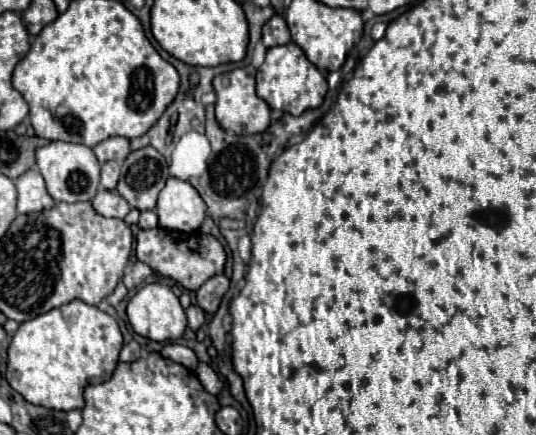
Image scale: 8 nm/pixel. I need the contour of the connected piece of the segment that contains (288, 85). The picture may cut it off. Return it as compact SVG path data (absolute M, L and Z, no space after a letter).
M295 43L269 49L265 63L257 69L257 95L271 109L285 111L291 115L301 115L307 109L317 109L323 103L325 93L327 93L325 77Z

